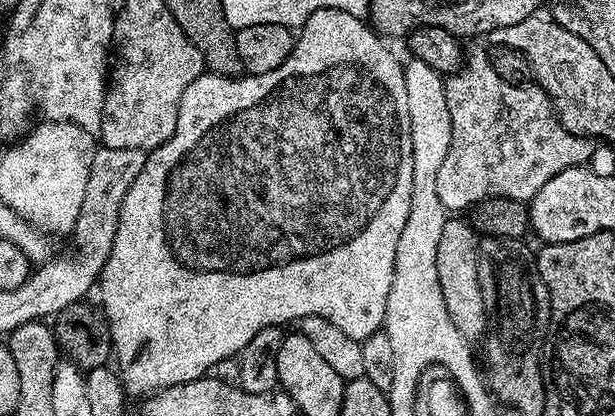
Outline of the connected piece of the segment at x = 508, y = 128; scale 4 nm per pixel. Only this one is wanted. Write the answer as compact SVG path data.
M484 46L482 48L473 47L470 51L468 48L461 68L445 79L445 96L447 97L447 113L451 113L451 149L447 149L447 158L443 161L439 173L435 173L435 186L436 192L439 193L439 201L443 201L446 212L464 212L461 211L464 207L466 209L472 208L474 205L484 201L484 199L507 197L508 199L528 201L533 198L535 193L539 193L539 189L543 189L543 185L547 185L547 181L551 181L551 177L555 177L555 173L563 173L563 169L568 167L579 167L588 164L590 162L589 158L593 155L594 140L587 135L576 135L561 124L561 120L557 117L557 112L553 110L553 102L549 99L549 94L536 85L522 85L503 81L499 77L499 73L495 73L495 69L491 69L489 56Z

